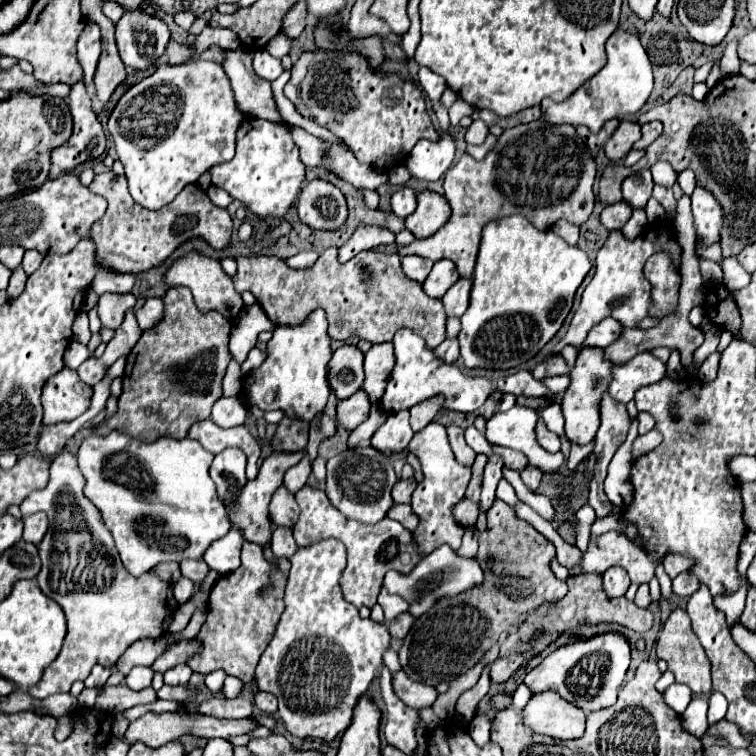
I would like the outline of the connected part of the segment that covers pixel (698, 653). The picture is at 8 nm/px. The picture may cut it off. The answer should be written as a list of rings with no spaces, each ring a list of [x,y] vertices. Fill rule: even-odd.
[[[676,609],[670,613],[656,639],[656,655],[658,659],[664,659],[668,663],[668,669],[676,675],[676,683],[688,685],[692,693],[705,694],[712,691],[711,665],[690,627],[690,619],[686,611]]]

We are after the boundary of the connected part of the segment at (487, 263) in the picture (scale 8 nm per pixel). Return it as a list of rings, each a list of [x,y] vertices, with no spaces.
[[[510,215],[484,225],[474,271],[474,287],[470,307],[462,315],[462,329],[458,335],[460,357],[468,369],[512,369],[532,359],[562,327],[572,309],[576,289],[588,275],[592,263],[588,255],[568,245],[552,231],[536,231],[524,215]]]

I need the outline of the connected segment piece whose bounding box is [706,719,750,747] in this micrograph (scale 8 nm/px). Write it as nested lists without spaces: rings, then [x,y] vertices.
[[[722,719],[716,725],[712,725],[706,733],[714,735],[714,737],[726,737],[732,747],[748,747],[750,745],[750,737],[742,735],[742,731],[734,723],[728,723],[726,719]]]

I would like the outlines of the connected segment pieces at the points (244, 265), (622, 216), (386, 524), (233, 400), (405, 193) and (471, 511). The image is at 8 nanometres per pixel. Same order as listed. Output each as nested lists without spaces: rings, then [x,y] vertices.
[[[336,247],[326,249],[309,269],[290,269],[278,257],[240,257],[238,273],[234,277],[234,287],[238,293],[250,291],[274,325],[298,325],[306,321],[312,311],[324,309],[328,319],[328,337],[338,341],[346,341],[358,335],[360,339],[366,339],[370,343],[386,343],[392,341],[394,333],[400,327],[406,327],[416,335],[420,335],[426,341],[428,349],[436,349],[446,339],[446,313],[442,301],[424,295],[420,283],[412,283],[406,275],[402,275],[400,257],[396,253],[362,251],[348,263],[340,265],[337,252]]]
[[[618,201],[618,203],[614,203],[614,205],[604,207],[600,221],[602,221],[602,225],[604,225],[608,231],[618,231],[616,227],[622,229],[622,227],[626,225],[626,221],[630,219],[630,215],[632,215],[632,207],[630,207],[626,201]]]
[[[304,485],[296,493],[296,503],[300,507],[300,515],[292,527],[292,533],[298,547],[308,547],[320,539],[330,539],[330,537],[346,545],[348,565],[340,577],[340,587],[342,587],[342,597],[358,609],[360,607],[372,609],[376,605],[380,583],[386,571],[394,569],[402,575],[408,575],[420,561],[420,555],[416,555],[416,547],[412,547],[412,533],[408,533],[400,523],[388,517],[376,525],[350,521],[328,503],[328,497],[324,495],[322,489],[316,489],[310,485]]]
[[[222,397],[214,407],[212,407],[212,415],[210,419],[222,427],[236,427],[242,425],[246,419],[246,409],[240,405],[238,397]]]
[[[402,187],[392,195],[392,213],[406,219],[416,207],[416,193],[410,187]]]
[[[464,499],[462,503],[458,503],[458,505],[454,507],[454,517],[456,517],[456,521],[458,521],[462,527],[474,525],[476,519],[478,519],[478,513],[480,513],[478,505],[476,505],[476,503],[470,503],[468,499]]]

